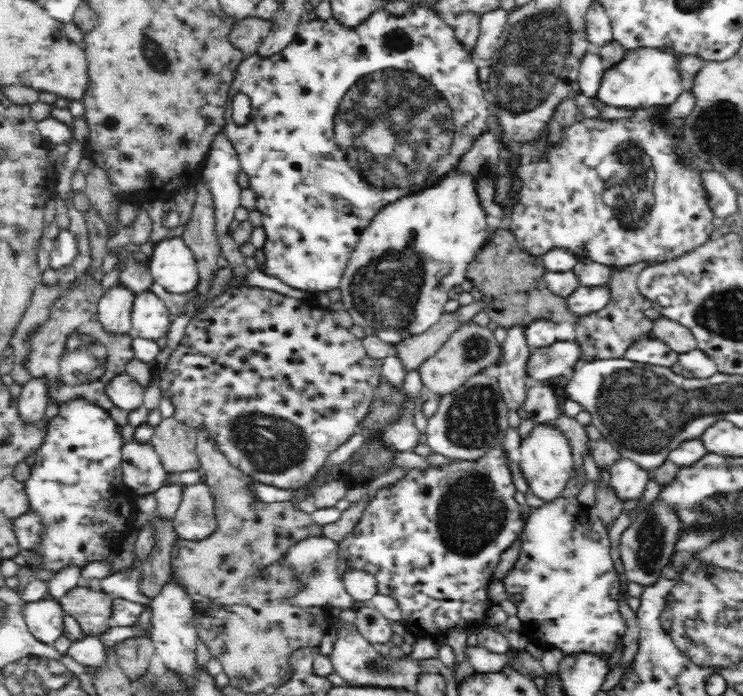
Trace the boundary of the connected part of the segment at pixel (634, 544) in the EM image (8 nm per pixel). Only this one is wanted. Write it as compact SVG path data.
M656 497L653 502L631 518L631 524L622 532L619 543L621 559L626 578L643 587L652 586L660 578L660 571L669 561L674 550L678 533L682 529L682 520L672 505Z

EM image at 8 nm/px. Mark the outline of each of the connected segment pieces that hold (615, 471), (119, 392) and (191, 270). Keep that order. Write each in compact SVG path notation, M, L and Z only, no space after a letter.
M626 458L610 467L610 480L613 493L618 500L624 502L636 502L642 498L648 482L648 473L642 470L635 462Z
M126 372L114 376L104 387L104 392L109 401L122 410L133 411L143 406L145 388Z
M164 238L155 245L147 264L154 282L174 294L194 290L199 284L198 264L183 238Z

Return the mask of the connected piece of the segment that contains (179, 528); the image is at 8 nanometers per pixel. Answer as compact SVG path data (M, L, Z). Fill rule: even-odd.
M207 483L183 485L180 504L172 522L176 536L199 541L216 530L215 498Z

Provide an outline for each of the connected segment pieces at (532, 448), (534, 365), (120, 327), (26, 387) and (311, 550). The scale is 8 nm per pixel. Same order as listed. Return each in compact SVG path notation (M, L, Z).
M550 422L535 424L529 436L521 440L517 460L528 482L529 491L546 505L550 505L551 502L556 501L556 498L562 496L574 470L572 447L569 440L562 431L550 425Z
M575 338L557 340L545 347L540 347L532 351L526 366L526 372L530 382L542 384L552 378L562 376L564 371L575 368L583 358L582 344Z
M115 284L105 291L97 304L97 321L108 334L130 334L131 306L134 293Z
M38 376L38 378L31 377L23 385L16 402L20 417L26 419L26 421L44 419L46 406L51 401L50 393L48 393L48 382L46 376Z
M320 536L318 538L306 538L288 550L288 562L292 563L292 567L296 567L296 570L303 576L303 583L307 584L306 589L295 597L296 602L298 602L296 606L307 609L312 606L349 609L354 605L355 598L345 590L343 579L340 578L338 572L338 546L339 543L336 540Z

